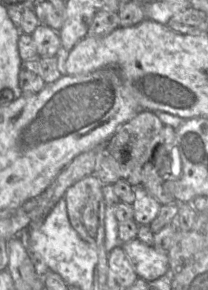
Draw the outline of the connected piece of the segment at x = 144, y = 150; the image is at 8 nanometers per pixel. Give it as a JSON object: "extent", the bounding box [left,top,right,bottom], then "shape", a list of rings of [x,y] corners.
{"extent":[105,110,163,186],"shape":[[[141,110],[134,118],[117,128],[105,145],[105,152],[113,158],[114,171],[120,179],[131,186],[141,185],[143,165],[152,157],[163,127],[163,122],[155,112]]]}

